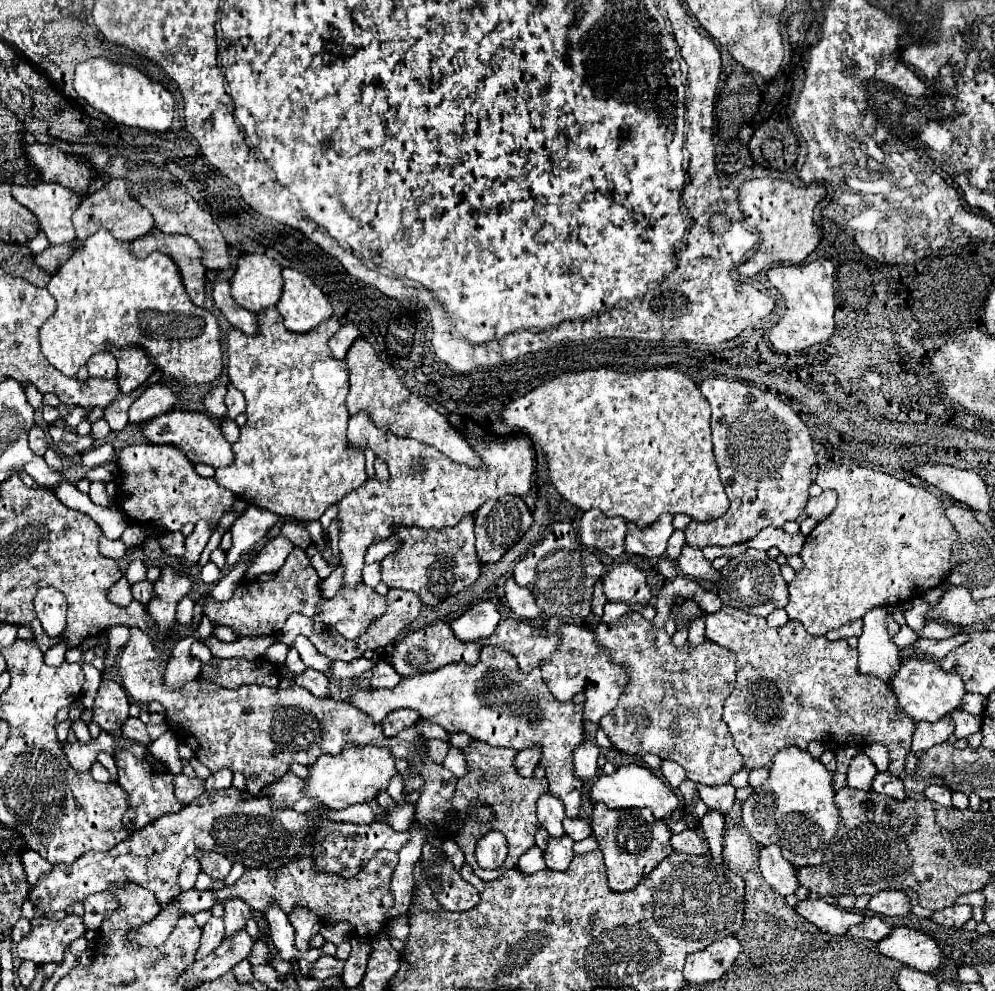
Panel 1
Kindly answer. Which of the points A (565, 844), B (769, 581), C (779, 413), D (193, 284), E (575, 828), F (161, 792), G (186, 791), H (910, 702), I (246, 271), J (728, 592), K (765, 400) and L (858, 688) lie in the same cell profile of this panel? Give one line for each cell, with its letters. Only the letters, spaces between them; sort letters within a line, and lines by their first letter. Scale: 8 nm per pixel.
A
B J
C K
D
E
F
G
H
I
L

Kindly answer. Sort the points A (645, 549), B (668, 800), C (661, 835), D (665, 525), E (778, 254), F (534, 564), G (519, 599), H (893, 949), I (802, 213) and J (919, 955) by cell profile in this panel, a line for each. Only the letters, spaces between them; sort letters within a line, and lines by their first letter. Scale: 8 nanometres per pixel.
A D
B
C
E I
F
G
H J

